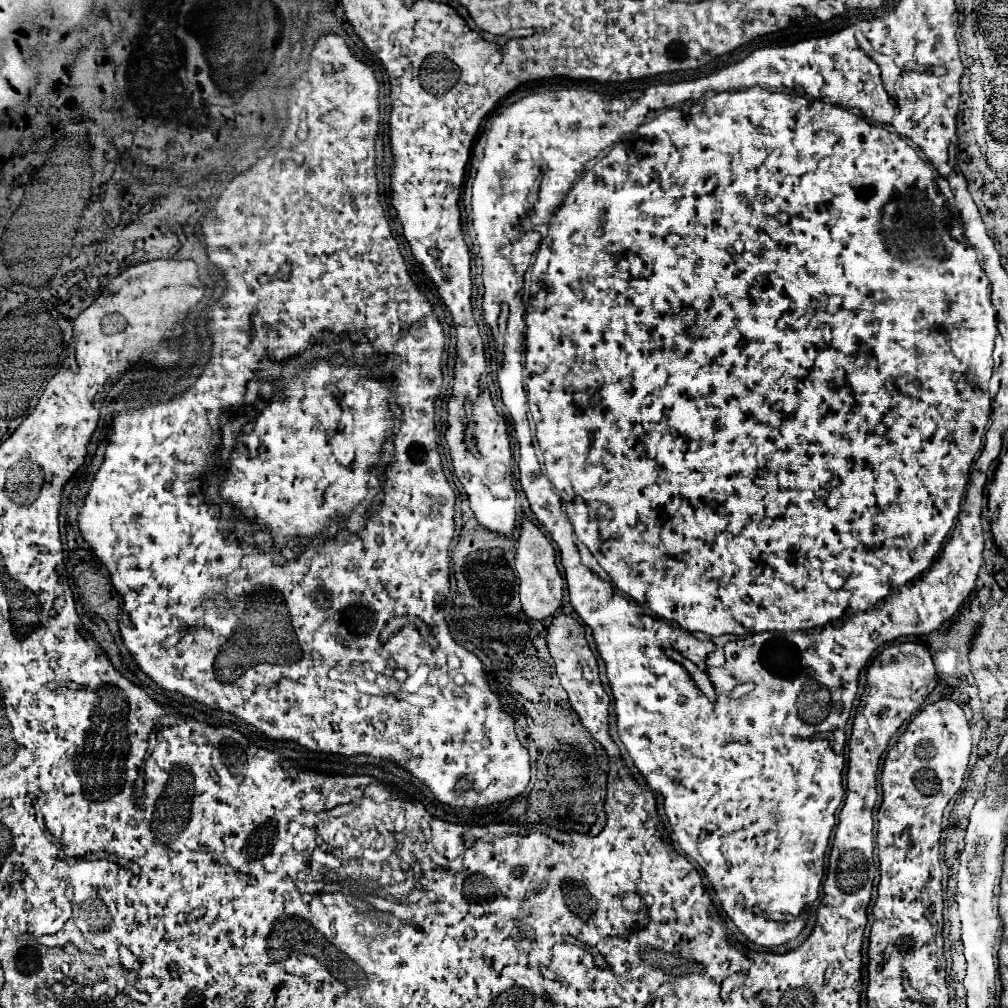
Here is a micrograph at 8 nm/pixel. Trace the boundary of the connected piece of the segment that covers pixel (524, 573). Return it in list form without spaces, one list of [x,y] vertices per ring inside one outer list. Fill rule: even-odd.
[[[522,518],[522,532],[518,538],[514,558],[514,569],[520,578],[520,602],[522,610],[528,618],[548,618],[548,614],[554,614],[562,604],[562,576],[556,568],[556,554],[550,544],[550,540],[528,520]]]

